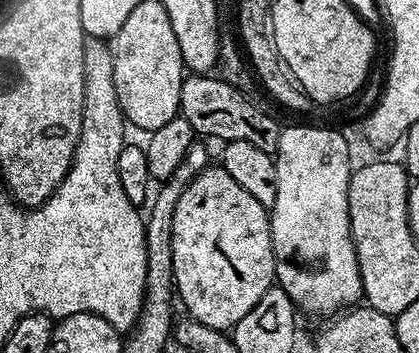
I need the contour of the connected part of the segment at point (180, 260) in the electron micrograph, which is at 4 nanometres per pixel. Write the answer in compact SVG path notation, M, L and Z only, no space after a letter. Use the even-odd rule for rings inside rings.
M207 167L203 173L196 175L196 179L192 179L192 183L188 183L184 195L180 195L180 203L176 203L176 215L172 219L172 263L174 264L176 297L180 305L183 305L190 312L187 314L193 320L204 323L213 329L233 330L234 325L240 323L240 319L244 319L244 315L248 315L248 311L252 311L252 307L256 307L256 303L260 303L262 296L270 290L276 281L274 275L274 248L270 238L270 215L267 206L256 203L254 196L248 195L248 191L244 191L244 187L240 187L240 183L236 183L236 179L232 179L232 175L228 175L226 169Z

